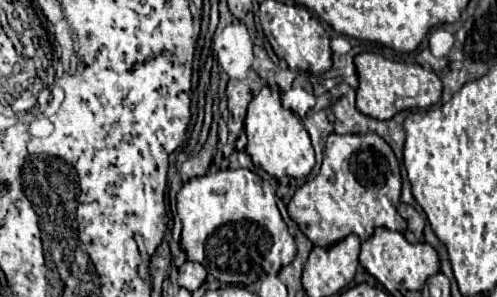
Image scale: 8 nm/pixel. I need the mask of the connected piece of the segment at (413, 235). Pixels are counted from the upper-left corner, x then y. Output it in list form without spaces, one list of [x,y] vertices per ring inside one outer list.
[[[400,204],[398,206],[398,214],[408,222],[408,228],[404,232],[408,242],[422,242],[424,240],[424,218],[408,204]]]

